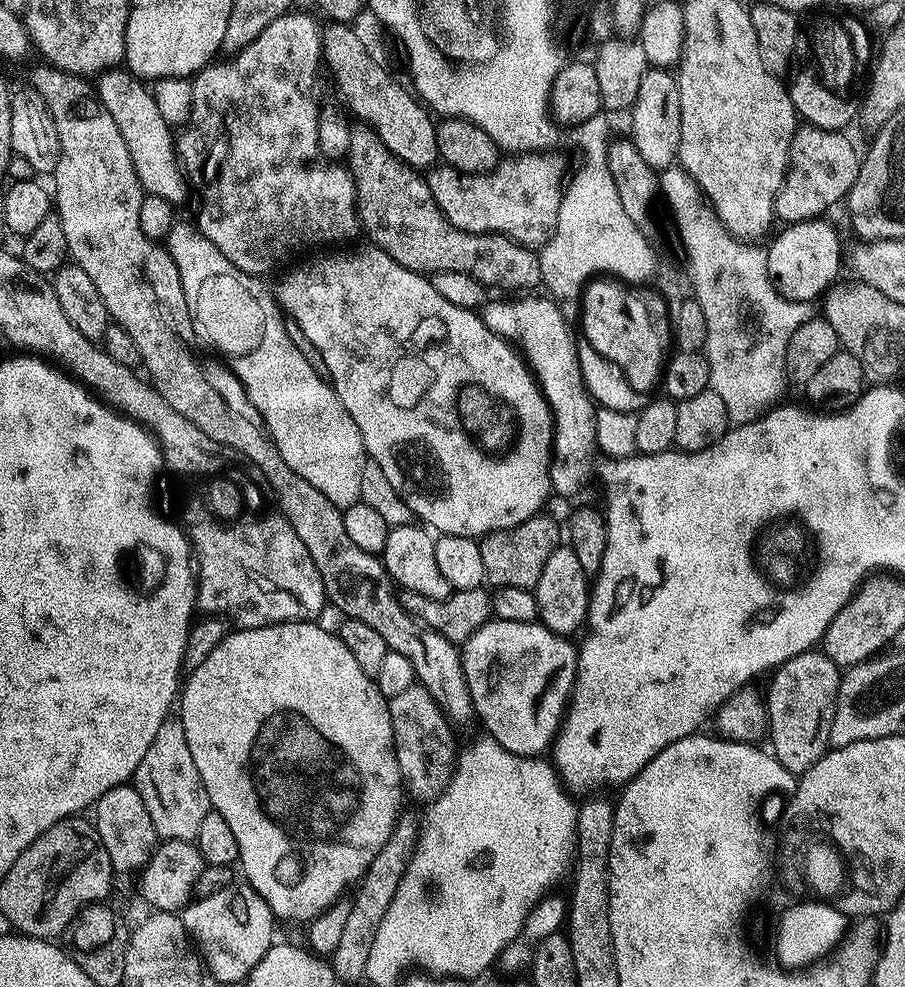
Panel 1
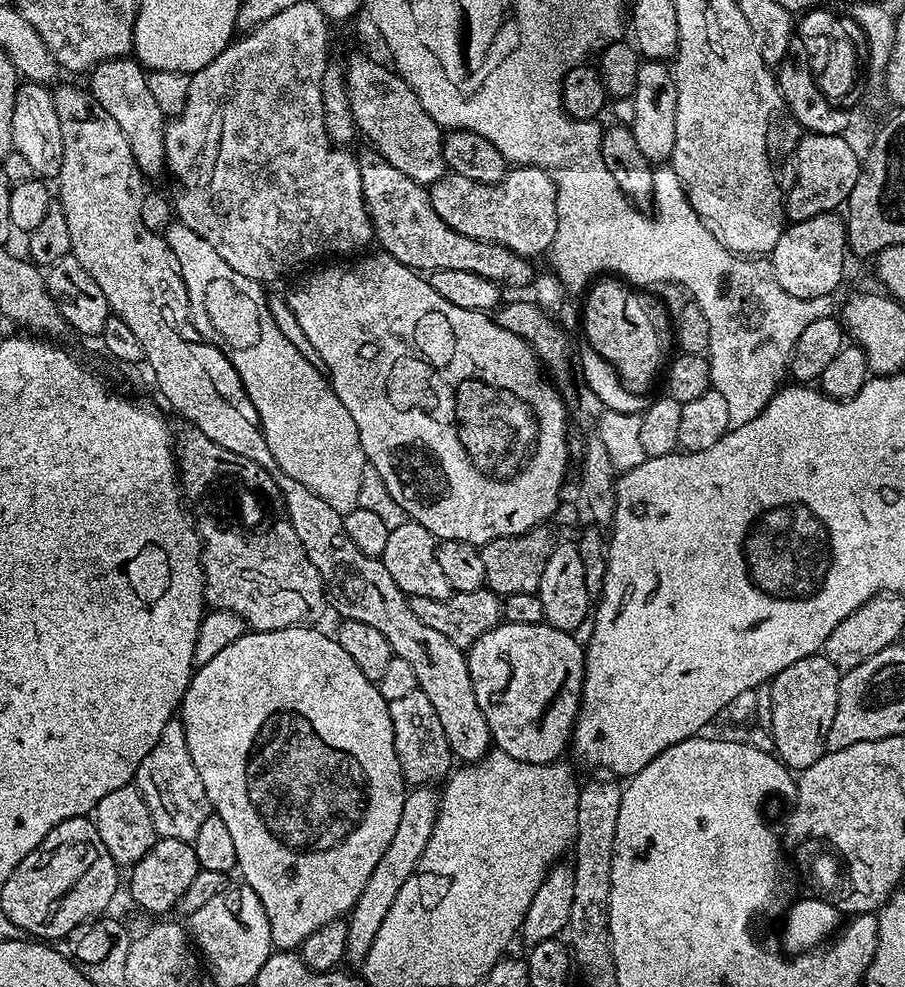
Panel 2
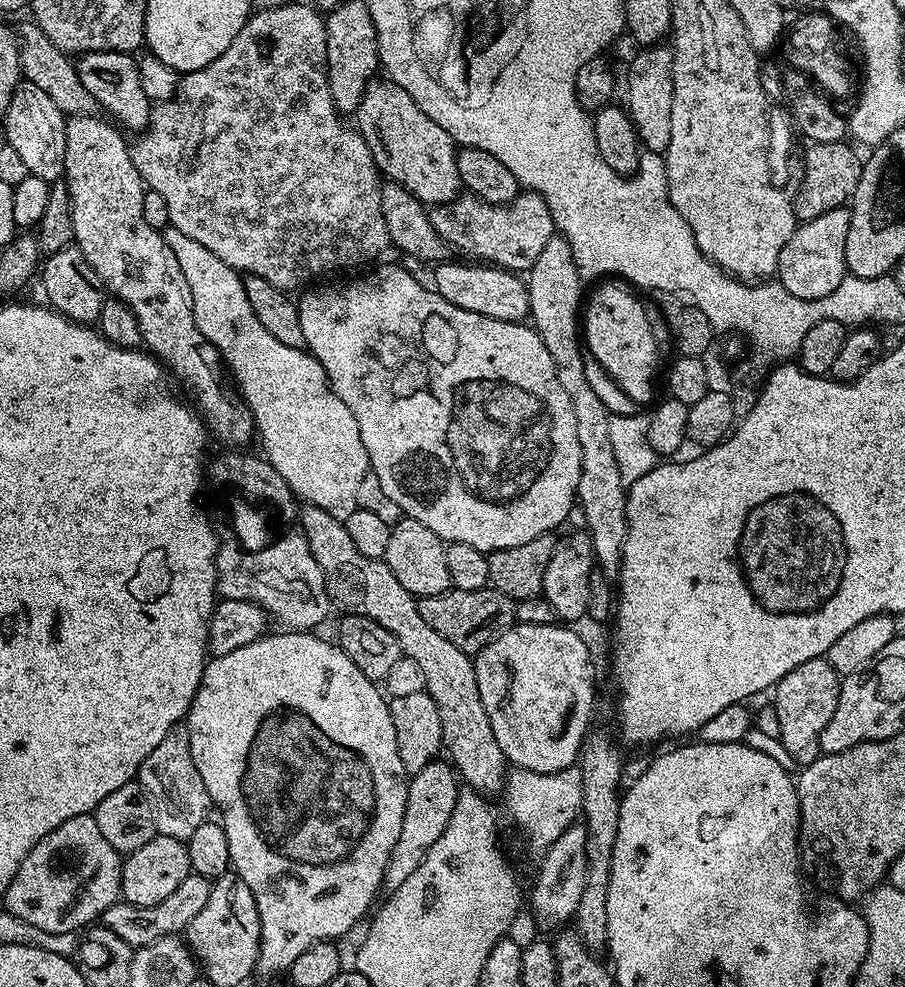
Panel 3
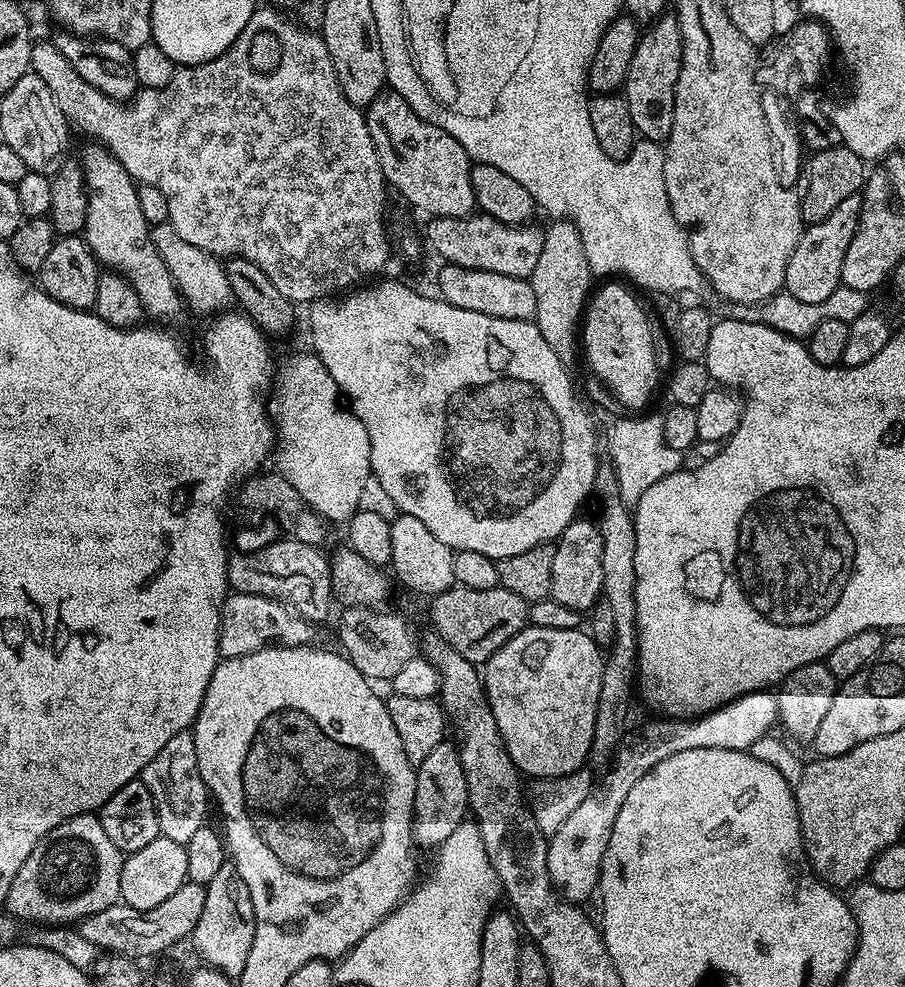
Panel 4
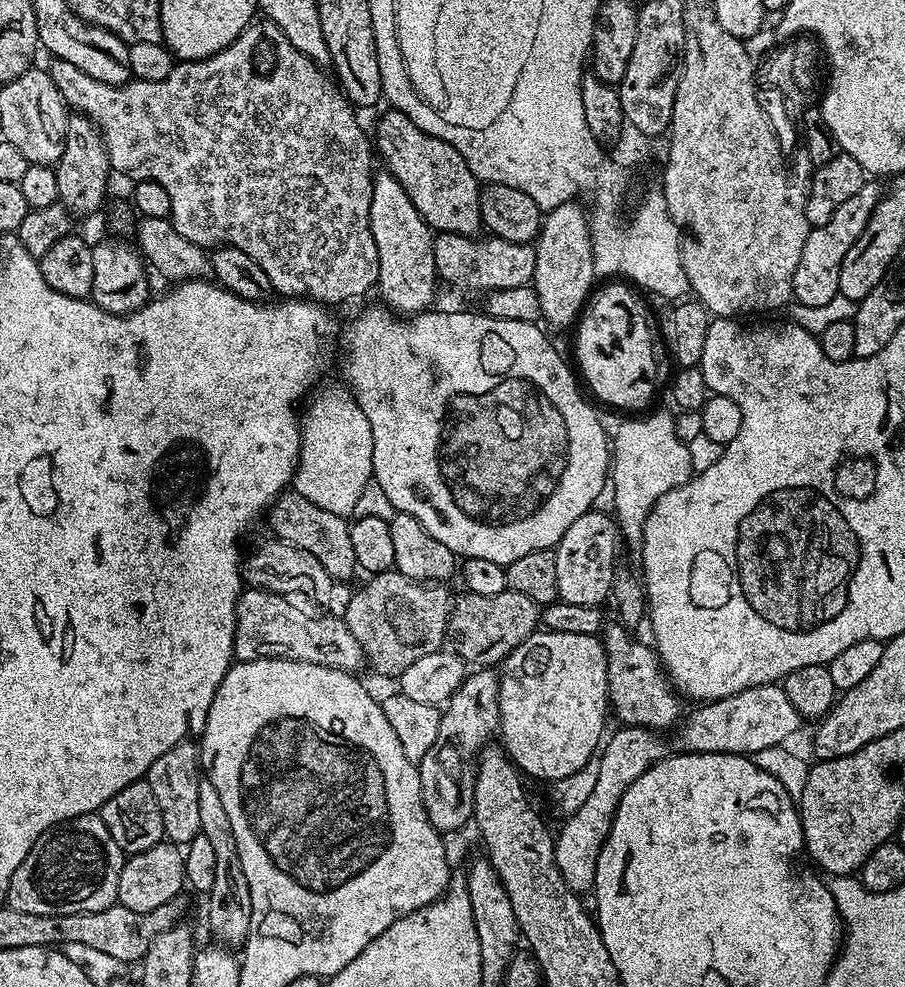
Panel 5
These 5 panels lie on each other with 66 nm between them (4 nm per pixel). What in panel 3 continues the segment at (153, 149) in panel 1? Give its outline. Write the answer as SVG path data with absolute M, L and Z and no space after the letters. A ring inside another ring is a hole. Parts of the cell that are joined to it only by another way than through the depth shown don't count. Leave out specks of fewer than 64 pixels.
M110 50L86 52L75 61L75 65L82 86L86 86L86 90L90 90L97 105L101 109L105 108L103 111L121 129L143 130L147 128L154 104L148 99L146 90L142 90L142 78L138 78L138 60L133 53L111 52Z

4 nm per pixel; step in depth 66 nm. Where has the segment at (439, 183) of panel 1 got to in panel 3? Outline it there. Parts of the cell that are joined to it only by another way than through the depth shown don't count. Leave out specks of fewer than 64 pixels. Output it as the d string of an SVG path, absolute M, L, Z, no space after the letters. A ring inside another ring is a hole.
M521 191L508 204L491 204L471 194L461 194L448 204L438 204L427 209L434 230L449 249L465 252L465 257L505 268L507 272L527 273L538 262L538 254L556 232L546 202L537 192Z

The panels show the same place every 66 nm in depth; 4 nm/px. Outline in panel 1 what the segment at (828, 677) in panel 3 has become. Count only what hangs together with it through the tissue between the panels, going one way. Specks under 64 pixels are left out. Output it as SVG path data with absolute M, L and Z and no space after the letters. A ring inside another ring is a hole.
M820 650L798 654L771 673L768 692L766 688L766 736L769 741L772 739L770 751L777 762L797 778L803 776L806 770L810 770L810 766L814 766L814 762L818 762L829 751L830 726L834 722L841 675L841 669L836 667L836 663Z

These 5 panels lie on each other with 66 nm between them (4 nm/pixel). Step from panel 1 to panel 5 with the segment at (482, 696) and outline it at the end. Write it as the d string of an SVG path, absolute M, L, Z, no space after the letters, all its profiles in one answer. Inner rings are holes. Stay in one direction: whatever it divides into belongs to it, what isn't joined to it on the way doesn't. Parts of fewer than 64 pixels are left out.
M537 630L526 638L499 665L498 706L500 707L499 739L509 760L525 777L555 782L582 770L597 755L605 739L604 719L609 719L608 659L599 635L562 634Z

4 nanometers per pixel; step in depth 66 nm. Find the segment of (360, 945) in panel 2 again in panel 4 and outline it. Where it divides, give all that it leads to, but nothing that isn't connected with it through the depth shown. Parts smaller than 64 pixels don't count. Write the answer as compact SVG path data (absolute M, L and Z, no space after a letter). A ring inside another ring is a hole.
M445 742L434 746L434 750L430 750L430 754L426 754L426 758L416 768L414 814L412 815L412 839L415 847L417 849L439 849L440 845L446 842L446 838L450 838L450 834L454 834L454 830L458 830L458 826L465 823L469 812L466 774L462 770L462 762L460 761L457 745L455 743L451 744L451 742Z

